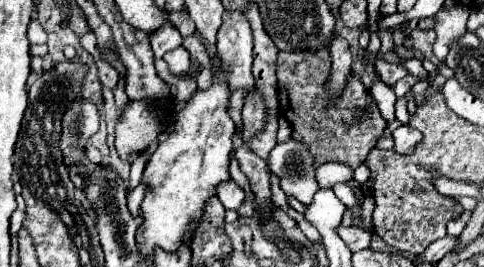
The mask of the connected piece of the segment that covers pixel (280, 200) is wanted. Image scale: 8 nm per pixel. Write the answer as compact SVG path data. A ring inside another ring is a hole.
M271 173L271 192L272 196L271 199L274 205L278 208L282 208L287 205L287 197L285 193L281 190L279 185L279 179L273 173Z

